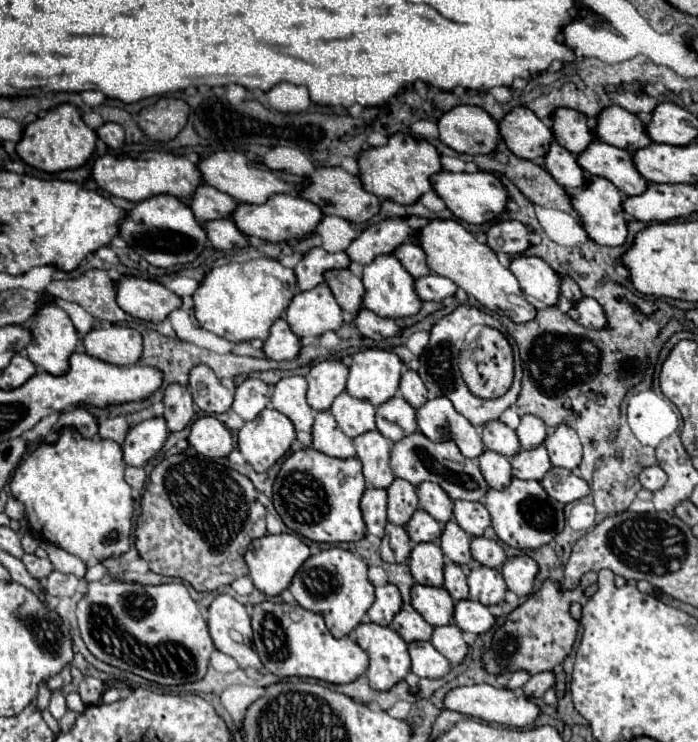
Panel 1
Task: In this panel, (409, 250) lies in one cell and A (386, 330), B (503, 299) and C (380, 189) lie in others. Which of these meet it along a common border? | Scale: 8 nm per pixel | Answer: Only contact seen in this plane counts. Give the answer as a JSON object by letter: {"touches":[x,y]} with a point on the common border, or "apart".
{"A":"apart","B":{"touches":[425,254]},"C":"apart"}

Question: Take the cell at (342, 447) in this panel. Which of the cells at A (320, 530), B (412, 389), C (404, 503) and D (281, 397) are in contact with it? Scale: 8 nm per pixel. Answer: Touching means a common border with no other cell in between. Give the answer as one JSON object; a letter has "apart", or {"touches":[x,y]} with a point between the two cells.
{"A":{"touches":[330,455]},"B":"apart","C":"apart","D":{"touches":[313,422]}}

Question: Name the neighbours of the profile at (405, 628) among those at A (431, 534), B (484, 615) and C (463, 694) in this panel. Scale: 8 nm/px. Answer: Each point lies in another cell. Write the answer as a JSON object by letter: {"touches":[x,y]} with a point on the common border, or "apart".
{"A":"apart","B":"apart","C":"apart"}

